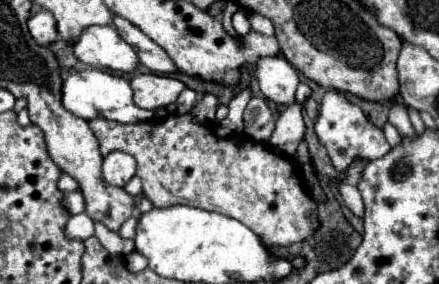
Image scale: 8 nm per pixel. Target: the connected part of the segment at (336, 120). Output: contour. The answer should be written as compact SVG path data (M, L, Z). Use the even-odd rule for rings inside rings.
M328 91L320 105L320 115L316 119L316 135L328 149L328 155L332 159L332 165L336 171L344 171L354 159L374 161L378 157L384 157L390 151L390 145L382 133L382 129L374 127L362 113L362 109L346 99L344 93Z

